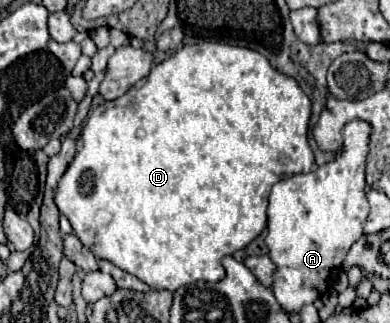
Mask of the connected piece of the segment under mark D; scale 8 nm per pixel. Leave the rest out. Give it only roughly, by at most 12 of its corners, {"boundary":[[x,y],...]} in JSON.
{"boundary":[[186,44],[92,110],[56,206],[154,290],[224,278],[310,98]]}

